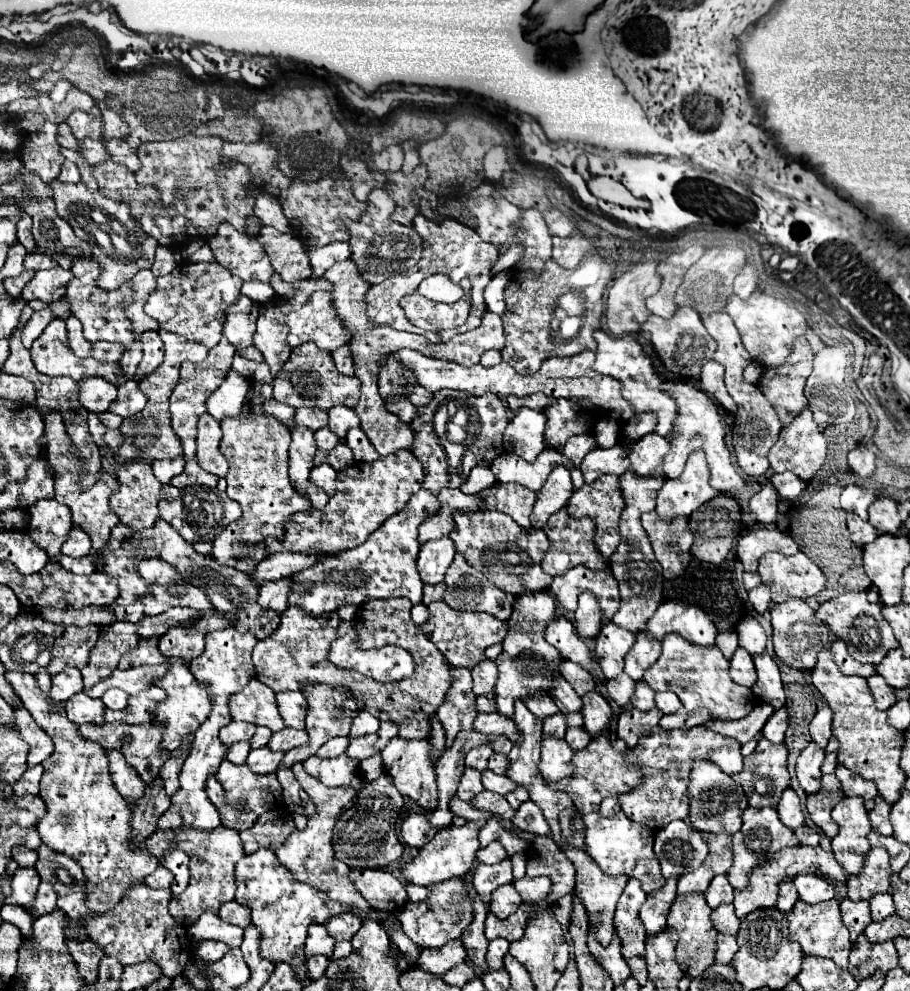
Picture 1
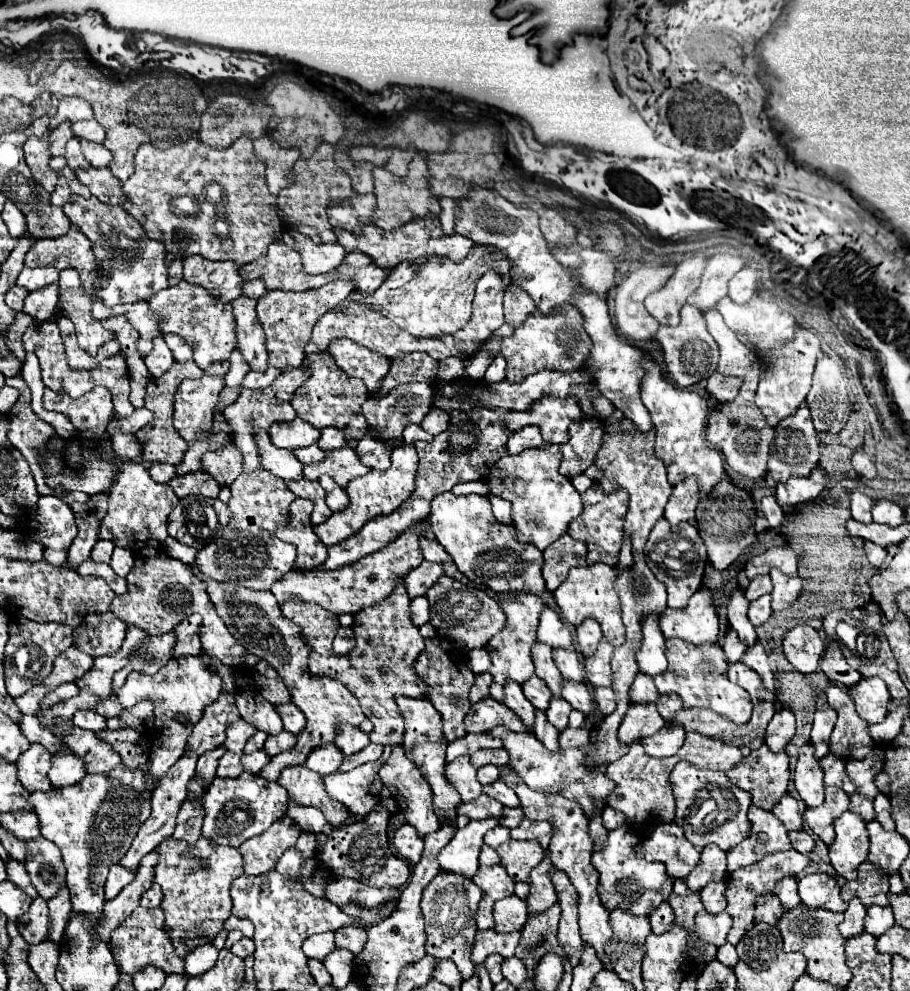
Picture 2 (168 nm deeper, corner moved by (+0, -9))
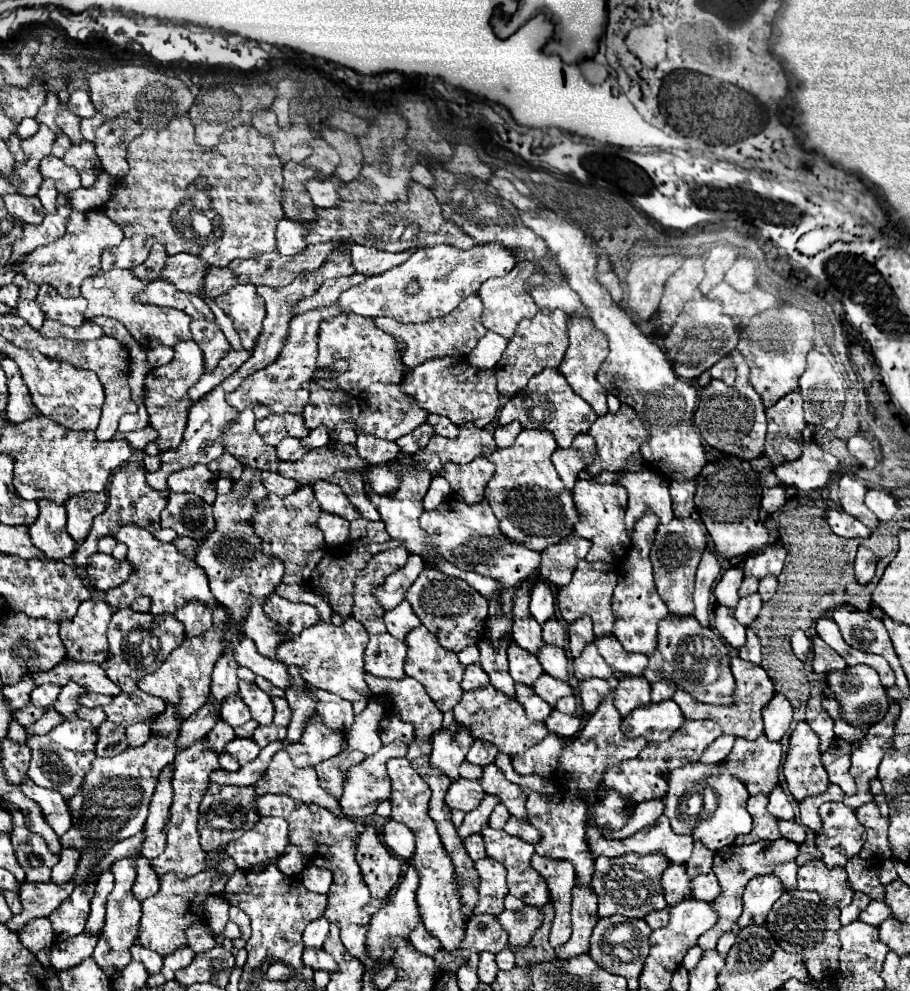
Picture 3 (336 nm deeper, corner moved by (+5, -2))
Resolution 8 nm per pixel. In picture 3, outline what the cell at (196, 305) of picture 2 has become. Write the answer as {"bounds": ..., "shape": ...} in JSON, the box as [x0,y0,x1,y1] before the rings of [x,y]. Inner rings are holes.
{"bounds":[190,320,230,372],"shape":[[[192,320],[190,324],[192,338],[200,346],[206,362],[206,372],[216,368],[220,358],[224,358],[230,352],[230,344],[220,330],[220,326],[212,320]]]}

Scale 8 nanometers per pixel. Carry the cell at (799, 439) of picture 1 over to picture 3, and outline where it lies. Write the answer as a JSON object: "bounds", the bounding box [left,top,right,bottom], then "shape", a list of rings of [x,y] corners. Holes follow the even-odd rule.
{"bounds":[764,390,806,466],"shape":[[[794,390],[780,398],[772,408],[766,408],[768,434],[764,456],[770,458],[772,466],[792,462],[802,454],[802,432],[806,428],[802,404],[800,390]]]}

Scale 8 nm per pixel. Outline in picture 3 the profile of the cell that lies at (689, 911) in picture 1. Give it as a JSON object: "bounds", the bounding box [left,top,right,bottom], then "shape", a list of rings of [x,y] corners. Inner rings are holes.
{"bounds":[662,864,692,906],"shape":[[[670,864],[662,876],[662,888],[664,888],[668,906],[674,906],[674,904],[686,900],[692,894],[692,888],[690,888],[690,880],[684,872],[684,866]]]}

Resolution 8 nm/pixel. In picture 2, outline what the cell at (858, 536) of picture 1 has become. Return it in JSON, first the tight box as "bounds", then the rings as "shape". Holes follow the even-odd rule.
{"bounds":[865,541,887,569],"shape":[[[865,541],[865,553],[867,553],[867,559],[869,559],[871,567],[875,567],[875,569],[879,569],[879,567],[883,565],[883,561],[885,561],[885,555],[887,555],[883,547],[879,547],[879,545],[873,545],[873,543],[869,543],[869,541]]]}

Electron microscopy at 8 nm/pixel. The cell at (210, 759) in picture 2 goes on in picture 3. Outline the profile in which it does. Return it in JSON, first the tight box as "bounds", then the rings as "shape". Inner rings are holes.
{"bounds":[206,720,236,752],"shape":[[[218,720],[216,722],[216,726],[208,732],[208,736],[206,736],[206,744],[214,750],[214,752],[224,752],[224,748],[226,748],[226,744],[230,742],[230,740],[234,740],[236,736],[234,736],[234,728],[232,726],[228,726],[228,724],[224,724],[222,720]]]}

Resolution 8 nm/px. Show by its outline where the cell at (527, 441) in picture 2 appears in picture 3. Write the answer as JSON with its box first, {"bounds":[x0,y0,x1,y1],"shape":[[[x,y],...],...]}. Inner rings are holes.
{"bounds":[494,422,522,448],"shape":[[[512,422],[512,424],[508,424],[508,426],[498,426],[496,432],[494,432],[498,448],[508,448],[510,444],[514,444],[514,440],[516,440],[516,436],[518,436],[520,432],[522,432],[522,426],[516,424],[516,422]]]}

